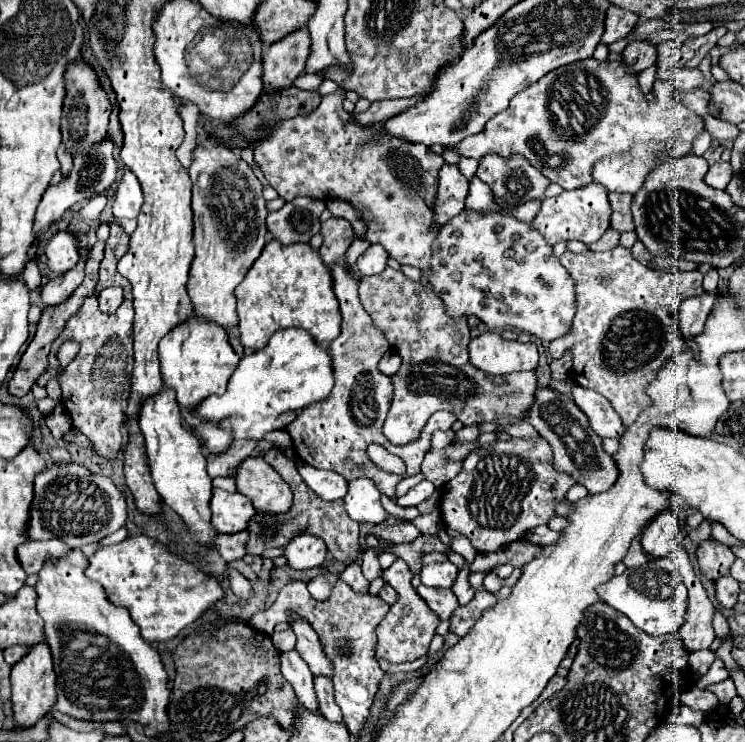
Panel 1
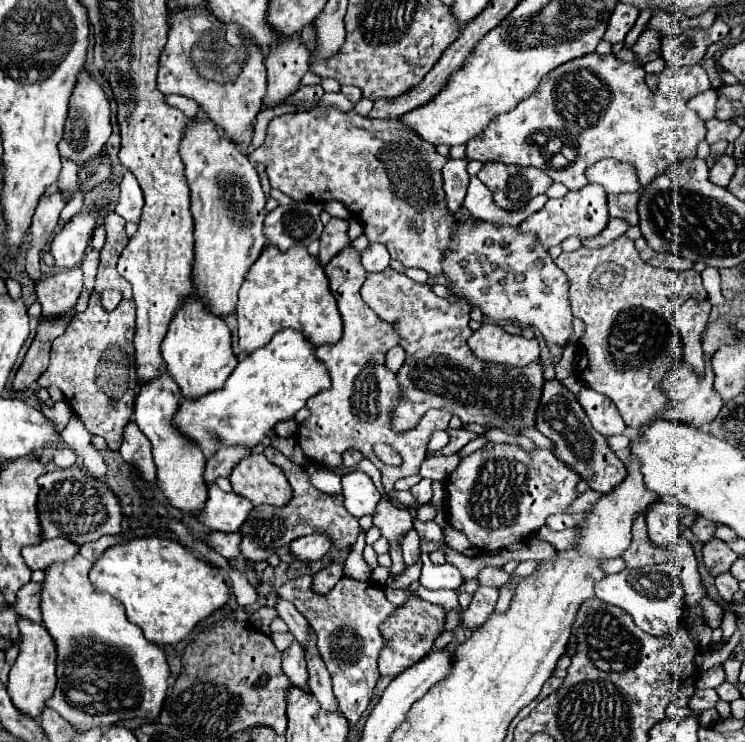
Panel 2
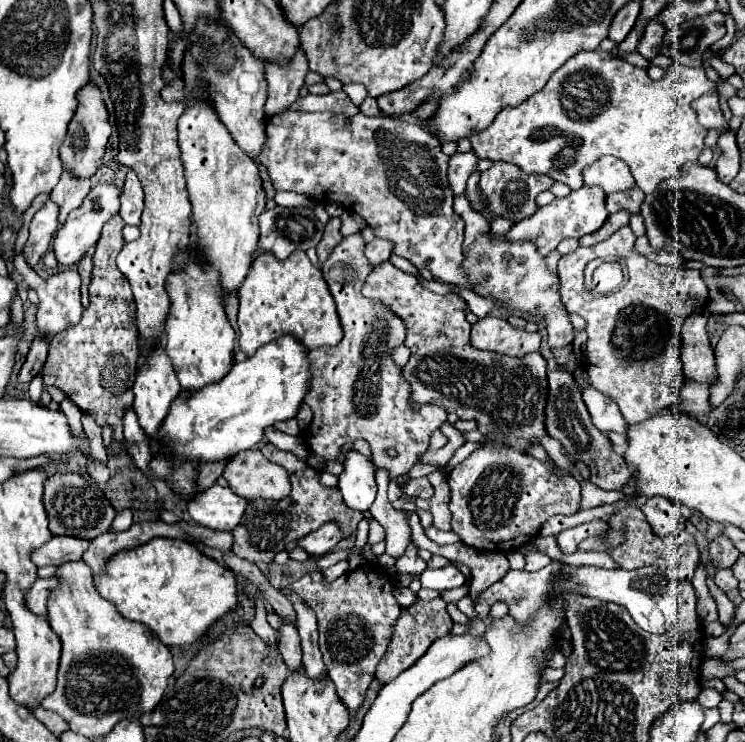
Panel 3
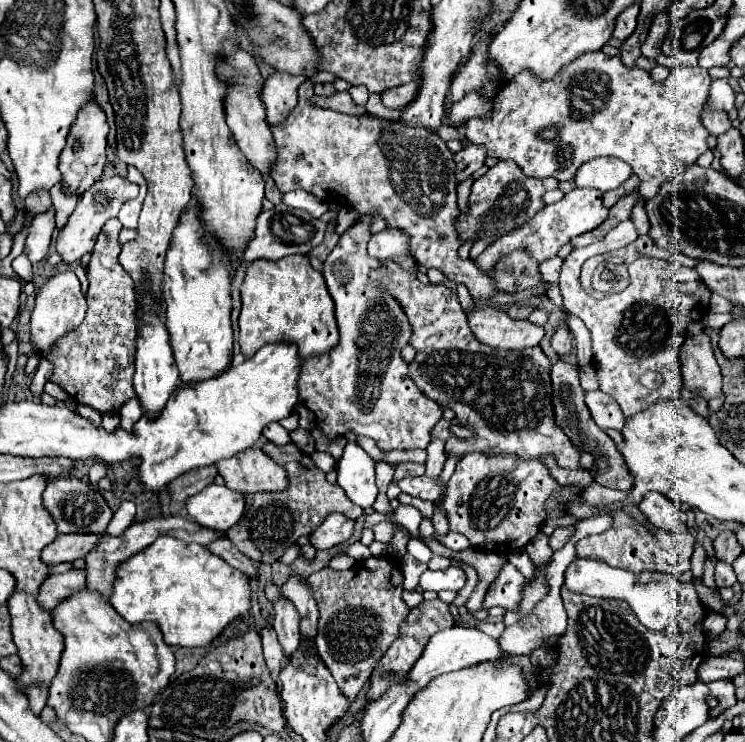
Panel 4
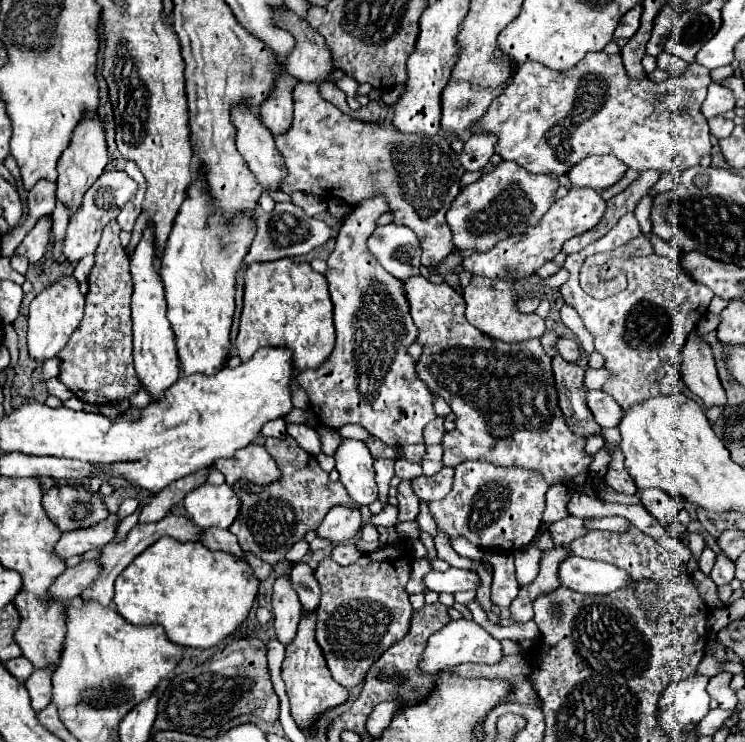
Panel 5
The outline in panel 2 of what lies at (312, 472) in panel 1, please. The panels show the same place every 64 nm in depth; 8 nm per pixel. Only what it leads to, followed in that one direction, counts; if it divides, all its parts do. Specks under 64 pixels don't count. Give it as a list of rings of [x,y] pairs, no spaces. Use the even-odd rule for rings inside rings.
[[[312,462],[304,464],[304,470],[306,474],[310,476],[310,482],[320,490],[320,492],[326,492],[326,494],[342,494],[342,484],[340,484],[340,476],[326,470],[326,468],[320,468]]]

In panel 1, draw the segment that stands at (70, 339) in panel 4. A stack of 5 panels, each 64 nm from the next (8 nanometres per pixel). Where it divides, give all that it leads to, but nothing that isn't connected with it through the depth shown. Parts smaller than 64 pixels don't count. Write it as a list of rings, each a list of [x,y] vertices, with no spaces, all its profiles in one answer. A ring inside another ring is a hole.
[[[112,224],[110,226],[110,238],[106,242],[104,260],[100,264],[100,280],[94,288],[94,294],[90,294],[80,310],[72,314],[66,320],[66,326],[62,334],[52,342],[52,350],[48,356],[48,370],[40,376],[38,384],[44,386],[52,376],[56,376],[58,360],[56,352],[64,340],[76,340],[80,344],[78,356],[64,368],[60,376],[62,384],[62,406],[66,414],[72,420],[72,426],[80,430],[90,442],[92,450],[100,454],[102,458],[116,458],[122,450],[124,442],[124,404],[130,392],[130,380],[132,380],[132,320],[134,320],[134,308],[132,308],[132,288],[128,280],[116,270],[118,260],[128,252],[128,234]],[[108,286],[122,286],[124,288],[124,302],[114,314],[104,314],[98,308],[98,292]]]

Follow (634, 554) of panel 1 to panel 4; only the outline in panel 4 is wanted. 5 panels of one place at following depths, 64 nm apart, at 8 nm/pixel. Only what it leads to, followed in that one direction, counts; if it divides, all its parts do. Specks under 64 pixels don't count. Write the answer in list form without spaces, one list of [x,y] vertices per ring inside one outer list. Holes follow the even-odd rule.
[[[616,510],[612,514],[612,520],[614,522],[612,522],[610,530],[606,530],[604,534],[582,538],[576,544],[578,556],[596,556],[596,558],[606,560],[608,564],[612,564],[616,568],[624,568],[624,570],[630,570],[630,572],[642,572],[642,570],[666,572],[664,550],[662,550],[660,542],[656,540],[656,536],[650,532],[650,528],[646,528],[644,524],[634,520],[626,510]]]

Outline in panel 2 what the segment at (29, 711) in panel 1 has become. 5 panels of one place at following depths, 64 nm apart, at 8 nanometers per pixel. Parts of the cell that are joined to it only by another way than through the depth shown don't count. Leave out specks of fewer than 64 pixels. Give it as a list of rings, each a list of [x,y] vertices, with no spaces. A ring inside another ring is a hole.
[[[20,620],[20,656],[10,670],[8,694],[18,708],[18,712],[38,718],[46,706],[46,700],[52,698],[56,688],[56,644],[50,640],[46,628],[42,624],[32,624],[30,620]]]

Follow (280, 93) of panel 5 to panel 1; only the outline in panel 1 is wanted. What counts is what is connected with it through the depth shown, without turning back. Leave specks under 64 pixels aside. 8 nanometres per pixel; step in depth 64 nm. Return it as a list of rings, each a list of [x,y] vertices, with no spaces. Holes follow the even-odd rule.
[[[306,26],[270,44],[262,56],[264,88],[266,90],[290,88],[298,74],[304,72],[308,54],[310,54],[310,32]]]

